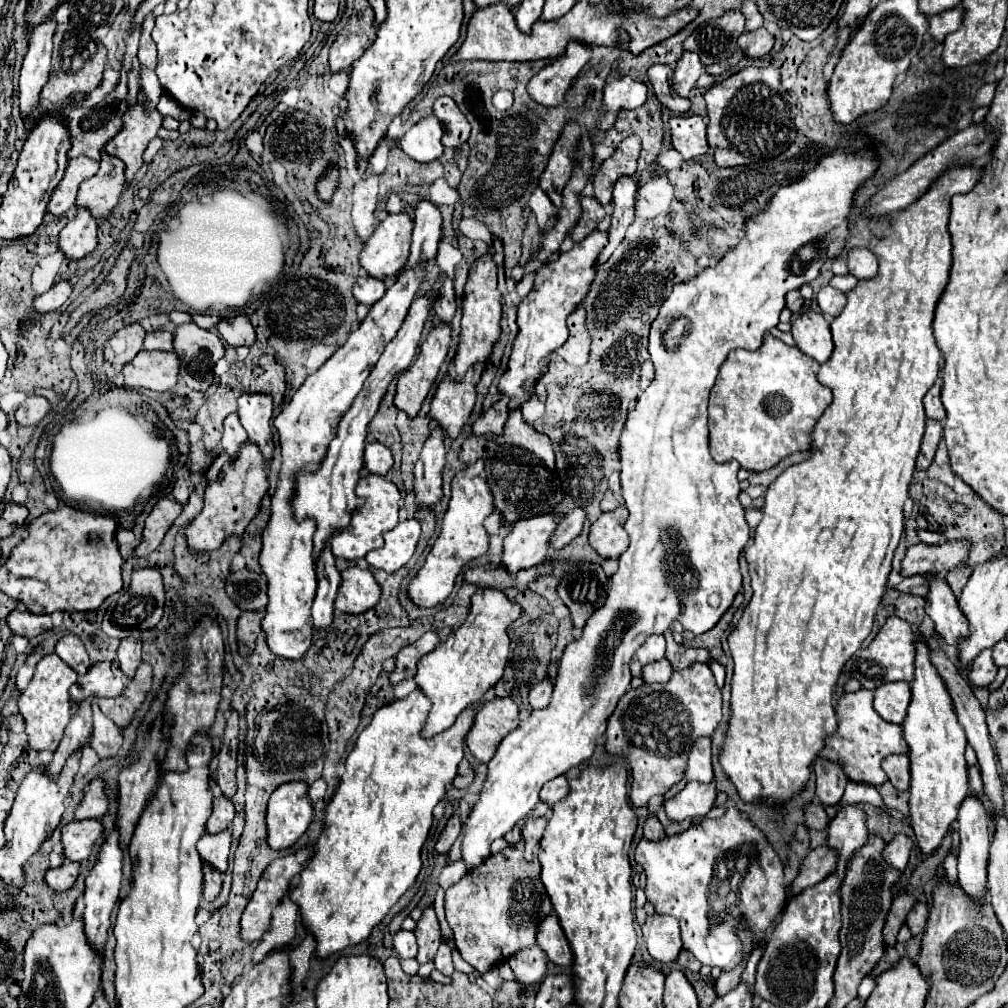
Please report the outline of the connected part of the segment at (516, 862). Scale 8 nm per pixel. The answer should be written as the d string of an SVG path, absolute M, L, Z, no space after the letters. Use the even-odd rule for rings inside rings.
M524 843L508 845L468 871L446 891L446 919L456 937L456 949L476 971L488 973L518 951L536 945L540 921L552 913L550 897L540 879L540 863L524 861Z

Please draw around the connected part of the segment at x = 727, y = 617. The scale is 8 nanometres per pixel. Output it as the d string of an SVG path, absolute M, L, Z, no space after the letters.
M738 593L738 595L736 595L736 601L734 601L732 607L722 615L722 619L718 621L718 625L716 625L714 629L710 629L710 631L698 635L694 641L688 643L688 647L702 647L702 649L708 649L710 655L712 655L712 659L716 659L718 663L726 665L726 657L724 657L724 651L722 651L722 645L720 645L720 637L722 637L722 633L730 627L732 615L734 615L736 609L742 605L742 601L744 601L744 595Z

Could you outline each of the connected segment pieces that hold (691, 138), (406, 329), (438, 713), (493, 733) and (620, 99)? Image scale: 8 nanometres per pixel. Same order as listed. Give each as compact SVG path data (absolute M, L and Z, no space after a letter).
M684 115L682 117L672 117L670 131L672 131L672 145L674 149L688 161L700 155L706 155L710 145L706 139L706 121L700 115Z
M438 275L434 287L422 295L418 295L406 315L406 321L402 323L398 335L394 337L394 341L390 341L386 345L386 351L382 353L382 357L376 363L376 367L372 369L370 377L364 383L364 389L360 391L360 395L354 399L352 407L344 413L344 417L340 419L338 427L336 427L336 435L328 445L326 457L320 461L320 467L314 471L298 471L296 477L296 489L294 489L294 497L290 501L292 509L294 509L294 519L302 521L302 519L312 519L316 523L316 531L314 531L314 561L318 561L322 549L326 547L326 541L332 539L334 535L338 535L340 531L344 531L350 523L350 517L354 513L354 509L360 505L358 497L356 497L356 483L360 479L360 471L364 467L364 439L366 439L366 427L372 421L372 417L378 411L378 403L382 401L384 393L386 393L389 384L396 377L396 369L406 371L410 367L410 363L414 361L414 351L420 345L420 337L424 331L424 323L426 317L430 313L430 309L434 307L436 299L440 299L440 289L446 281L446 275Z
M486 587L478 589L472 595L470 613L462 627L454 631L454 635L450 635L444 643L440 643L430 655L424 655L418 663L418 673L414 677L416 685L422 691L426 691L426 695L432 701L428 723L422 733L426 733L428 737L442 733L456 721L460 711L464 711L470 705L476 705L480 697L492 685L496 685L496 681L502 677L508 659L508 629L520 617L520 613L520 605L512 603L508 595L500 589Z
M496 697L484 703L476 713L476 721L466 737L466 745L480 763L488 763L494 757L500 741L516 727L518 705L510 697Z
M612 69L612 75L604 87L604 115L598 123L600 129L610 129L620 109L636 109L648 99L648 87L642 81L630 77L618 77Z

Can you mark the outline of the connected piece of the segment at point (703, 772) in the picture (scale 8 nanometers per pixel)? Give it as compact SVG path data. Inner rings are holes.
M708 737L698 739L688 757L688 765L684 769L684 779L690 781L700 781L700 783L710 783L712 781L712 743Z

